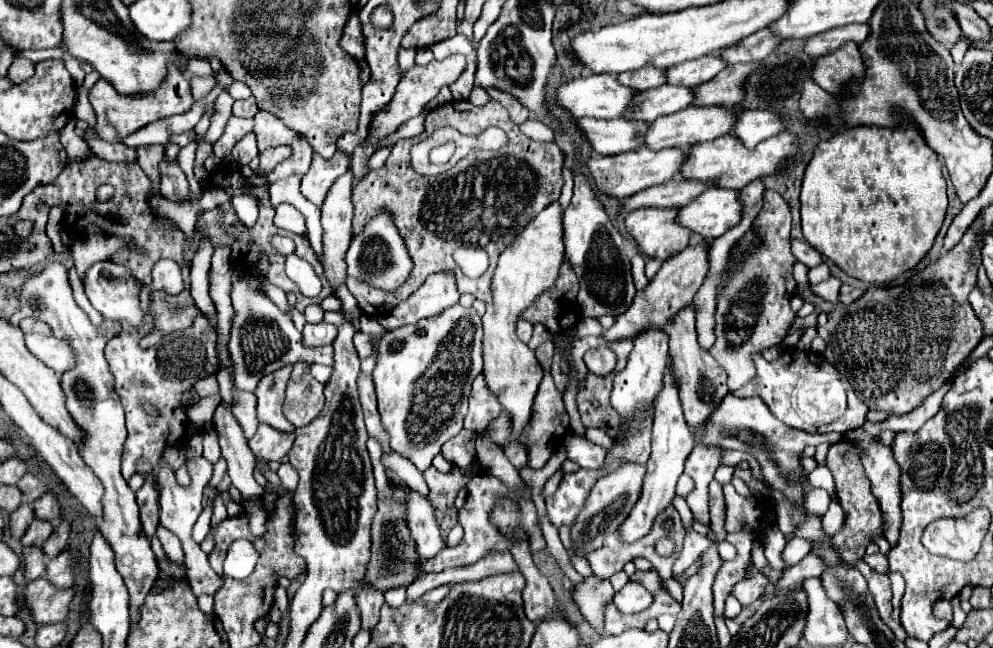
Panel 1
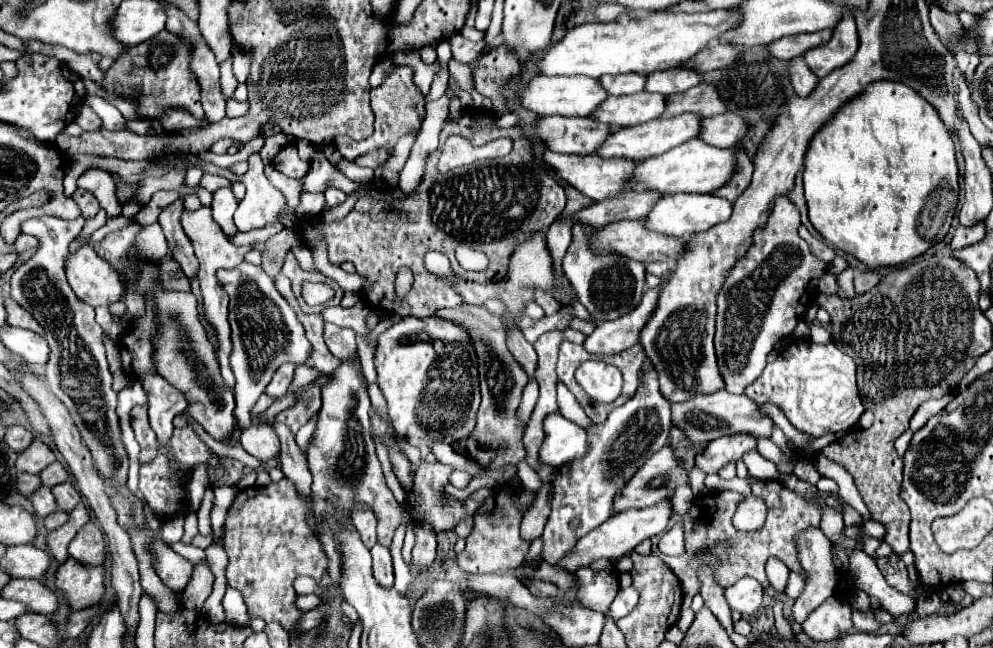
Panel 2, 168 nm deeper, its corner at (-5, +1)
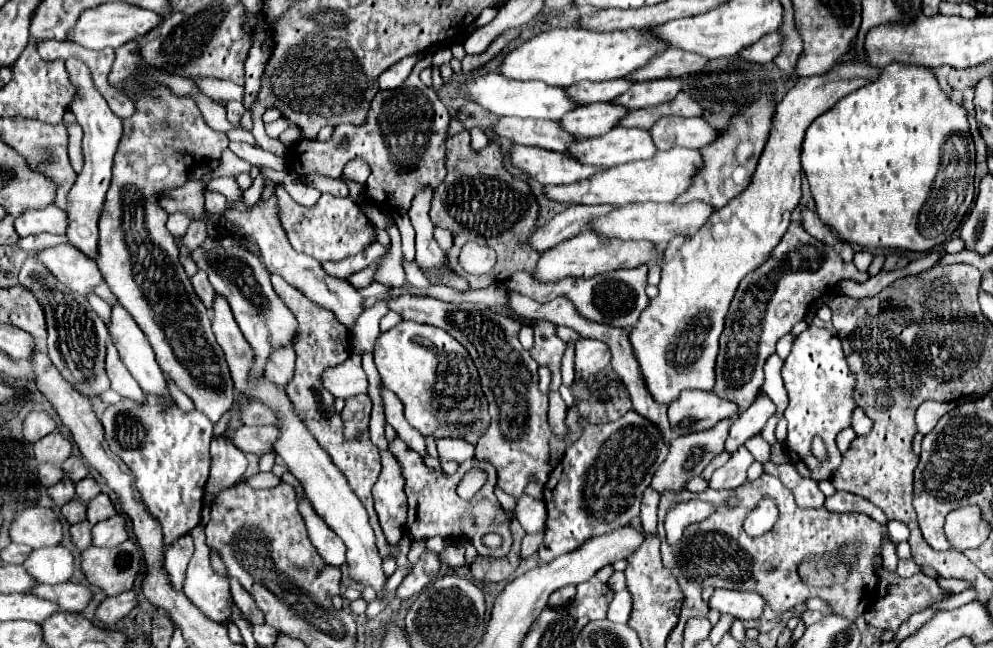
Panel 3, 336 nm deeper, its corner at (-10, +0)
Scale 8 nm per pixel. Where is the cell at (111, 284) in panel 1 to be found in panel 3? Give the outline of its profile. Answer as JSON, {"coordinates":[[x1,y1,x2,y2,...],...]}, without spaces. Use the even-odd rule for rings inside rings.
{"coordinates":[[56,245,42,249,36,253,36,257,44,261,52,275,60,279,60,283,84,297,90,295,94,287,104,283,104,275,98,269,96,261,80,253,80,249,72,245]]}

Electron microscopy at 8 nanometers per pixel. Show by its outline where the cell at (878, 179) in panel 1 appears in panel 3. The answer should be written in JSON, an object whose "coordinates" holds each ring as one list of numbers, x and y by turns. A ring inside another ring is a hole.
{"coordinates":[[890,63,886,69,882,69,878,81,868,83,866,87,846,95,830,111,826,111,818,119,814,119,814,123,806,131,804,145,802,145,802,169,806,171,806,179,810,183,812,197,816,201,818,215,822,217,824,223,828,223,840,235,840,239,844,243,850,243,850,245,856,243,856,245,868,247,868,249,930,251,930,249,946,243,948,239,952,239,952,233,958,227,940,227,940,225,962,223,962,219,974,199,974,157,976,157,976,151,974,151,974,143,970,137,966,111,948,99,948,95,940,87,932,69,916,67,916,65,900,65,900,63]]}

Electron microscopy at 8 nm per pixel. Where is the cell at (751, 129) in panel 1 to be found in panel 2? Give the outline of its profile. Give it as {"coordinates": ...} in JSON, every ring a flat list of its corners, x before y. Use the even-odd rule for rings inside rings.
{"coordinates":[[725,112,713,118,703,118,703,128,699,132,699,138,717,148,731,148,745,134,747,134,747,122,741,116]]}

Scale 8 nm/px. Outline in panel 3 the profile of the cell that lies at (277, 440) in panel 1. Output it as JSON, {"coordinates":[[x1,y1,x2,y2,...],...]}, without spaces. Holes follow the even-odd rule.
{"coordinates":[[240,427,236,433,232,433,232,441,244,451,254,455,270,453,276,439,280,437,278,427]]}

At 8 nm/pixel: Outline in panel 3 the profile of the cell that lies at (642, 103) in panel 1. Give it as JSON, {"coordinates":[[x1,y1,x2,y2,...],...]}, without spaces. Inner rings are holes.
{"coordinates":[[616,103,580,105,580,109,574,109,572,113,568,113,568,117,562,117,562,125,564,129,568,129,568,133,576,133,578,139,586,139,608,133,626,115,628,109]]}

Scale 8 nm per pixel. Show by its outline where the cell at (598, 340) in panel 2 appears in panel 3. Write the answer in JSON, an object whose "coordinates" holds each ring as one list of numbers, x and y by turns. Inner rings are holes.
{"coordinates":[[580,339,576,341,576,379,588,379,604,371,612,363,612,353,604,341]]}

